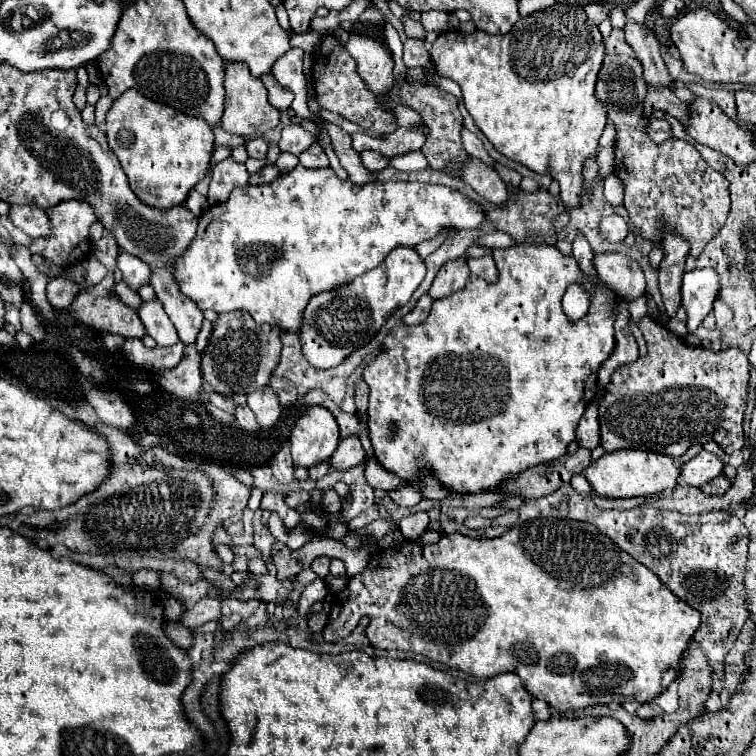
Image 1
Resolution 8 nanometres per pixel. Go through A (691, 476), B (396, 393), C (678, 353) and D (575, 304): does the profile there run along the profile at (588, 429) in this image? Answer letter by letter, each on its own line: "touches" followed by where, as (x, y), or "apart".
A: apart
B: touches (579, 420)
C: touches (599, 423)
D: apart

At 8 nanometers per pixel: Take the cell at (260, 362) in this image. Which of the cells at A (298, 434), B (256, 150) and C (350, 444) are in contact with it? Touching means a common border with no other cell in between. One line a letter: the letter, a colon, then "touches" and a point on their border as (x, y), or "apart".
A: apart
B: apart
C: apart

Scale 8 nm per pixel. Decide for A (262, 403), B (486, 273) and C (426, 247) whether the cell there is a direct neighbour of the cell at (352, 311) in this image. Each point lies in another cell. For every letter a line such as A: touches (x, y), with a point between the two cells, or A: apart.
A: apart
B: apart
C: touches (418, 254)

